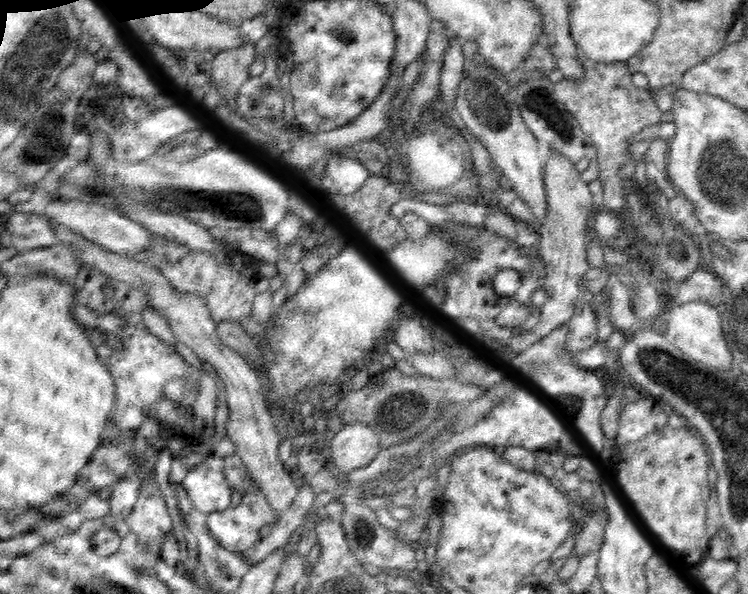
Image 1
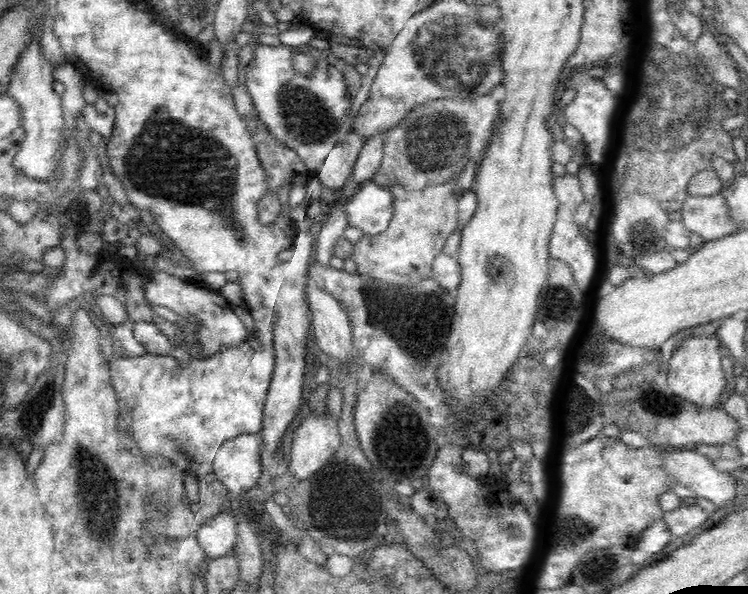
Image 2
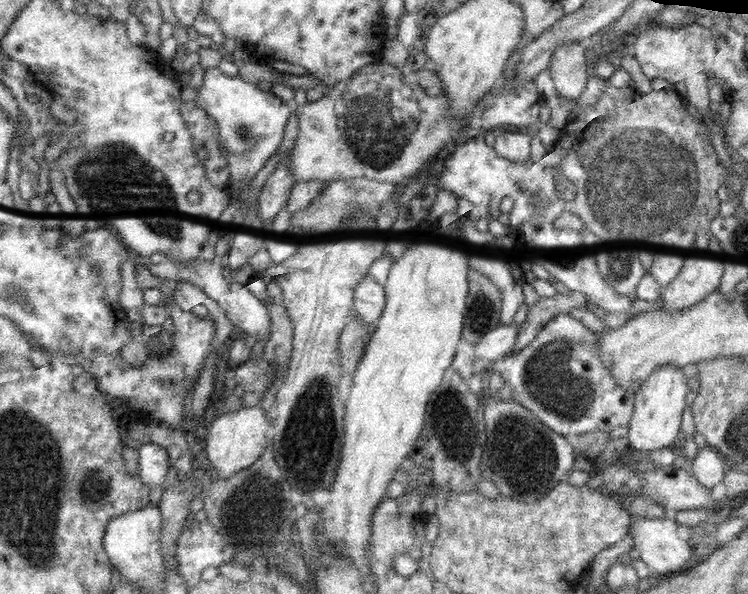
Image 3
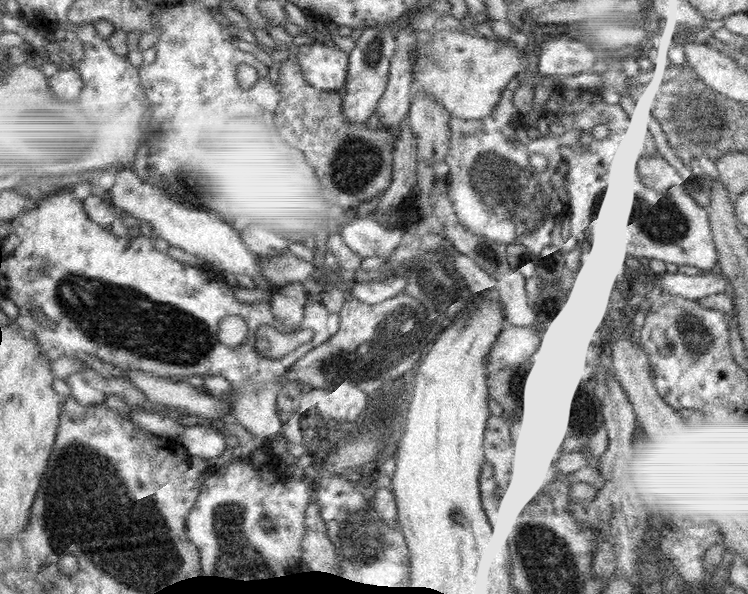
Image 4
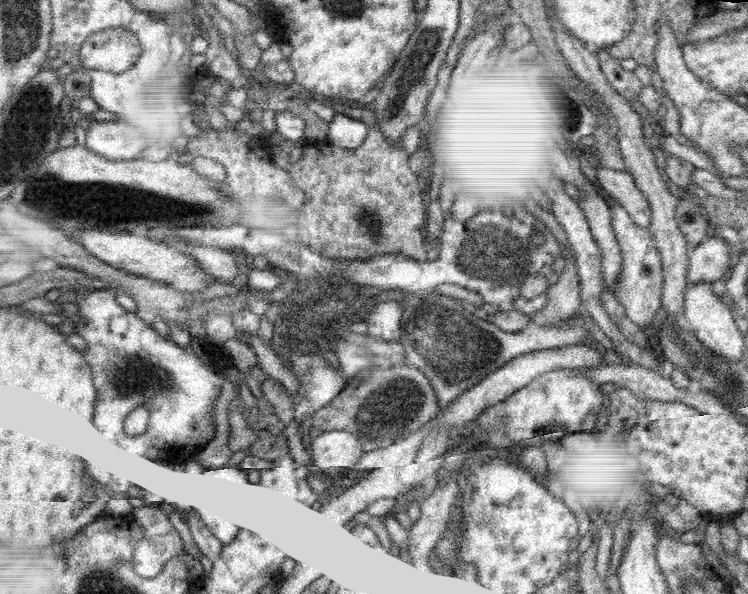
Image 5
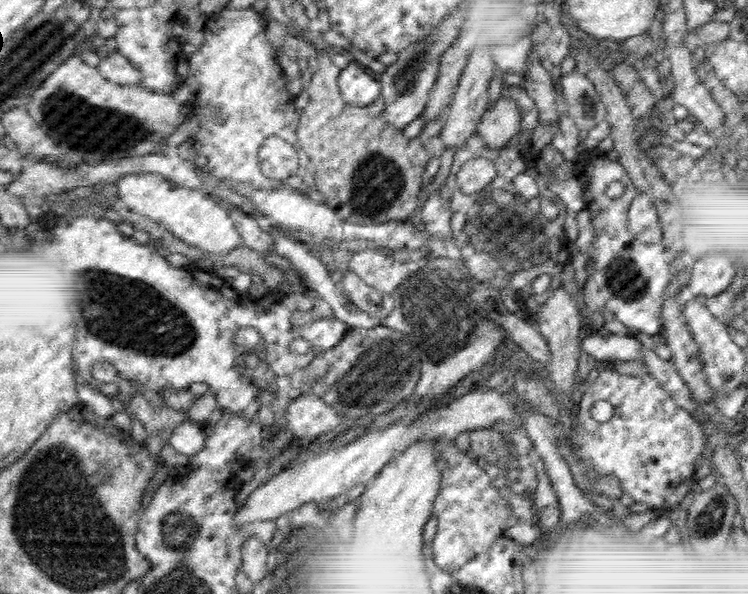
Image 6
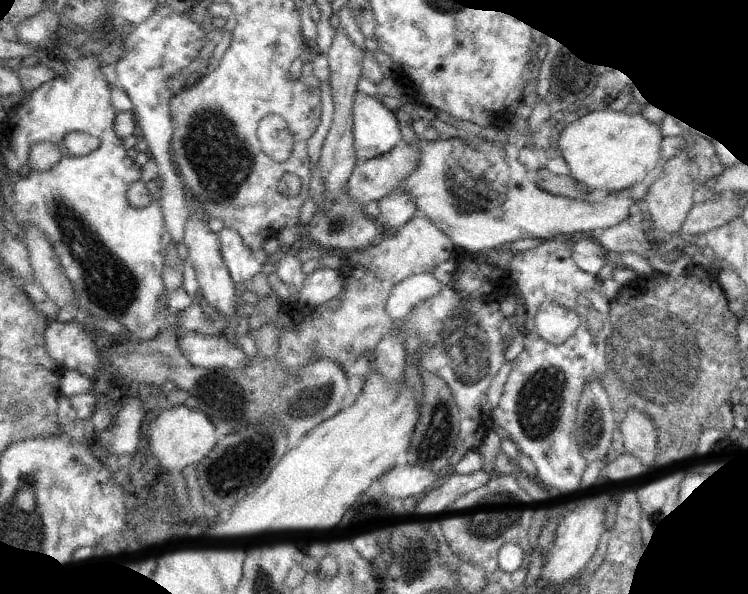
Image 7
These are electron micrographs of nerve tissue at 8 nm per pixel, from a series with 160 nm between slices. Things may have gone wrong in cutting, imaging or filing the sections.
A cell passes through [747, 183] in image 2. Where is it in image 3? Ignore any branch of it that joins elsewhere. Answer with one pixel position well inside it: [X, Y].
[701, 274]

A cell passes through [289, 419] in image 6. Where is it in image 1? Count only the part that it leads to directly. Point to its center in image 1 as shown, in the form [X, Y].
[354, 446]

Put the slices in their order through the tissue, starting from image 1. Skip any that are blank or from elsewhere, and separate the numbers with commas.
1, 5, 6, 4, 7, 3, 2

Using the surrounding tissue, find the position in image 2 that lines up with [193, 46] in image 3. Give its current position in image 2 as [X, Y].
[241, 28]

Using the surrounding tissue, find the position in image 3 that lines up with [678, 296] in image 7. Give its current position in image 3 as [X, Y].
[638, 120]

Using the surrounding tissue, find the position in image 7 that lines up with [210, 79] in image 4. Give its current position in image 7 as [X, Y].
[274, 77]

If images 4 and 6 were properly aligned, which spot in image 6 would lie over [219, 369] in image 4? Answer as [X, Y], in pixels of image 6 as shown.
[208, 371]

